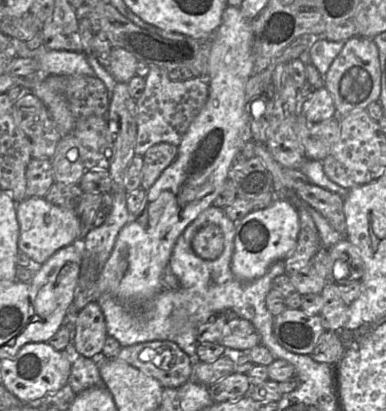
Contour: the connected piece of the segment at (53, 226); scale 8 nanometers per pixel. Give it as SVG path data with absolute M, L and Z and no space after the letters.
M29 197L17 203L16 216L19 223L18 249L37 265L42 265L55 252L73 244L80 234L76 209L53 205L44 198Z

